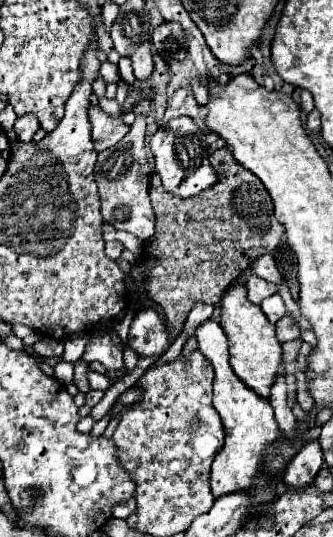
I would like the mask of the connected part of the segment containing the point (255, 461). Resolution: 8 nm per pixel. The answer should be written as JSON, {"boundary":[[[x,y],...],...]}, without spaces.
{"boundary":[[[205,320],[203,324],[197,326],[195,334],[199,352],[211,362],[215,370],[215,382],[213,382],[213,406],[217,414],[221,416],[223,430],[225,430],[225,444],[217,452],[213,464],[211,464],[211,492],[213,496],[223,496],[231,492],[241,492],[249,490],[253,494],[253,504],[255,504],[255,516],[261,518],[267,514],[267,504],[275,498],[275,486],[277,482],[267,480],[261,474],[261,450],[265,444],[277,440],[281,434],[273,410],[267,398],[255,394],[243,380],[237,378],[237,374],[229,366],[229,352],[227,352],[227,338],[223,328],[215,320]]]}

